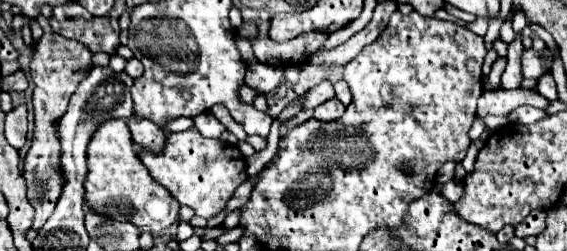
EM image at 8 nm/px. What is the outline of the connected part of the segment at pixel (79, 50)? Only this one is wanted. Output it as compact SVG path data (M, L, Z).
M43 34L39 44L35 44L35 54L31 60L31 78L35 82L33 106L35 106L35 132L33 144L25 156L23 178L27 182L27 200L35 208L33 230L39 230L47 218L53 214L59 194L63 192L63 176L59 174L59 138L55 138L55 118L61 118L67 112L67 102L79 82L93 68L91 52L59 34Z

